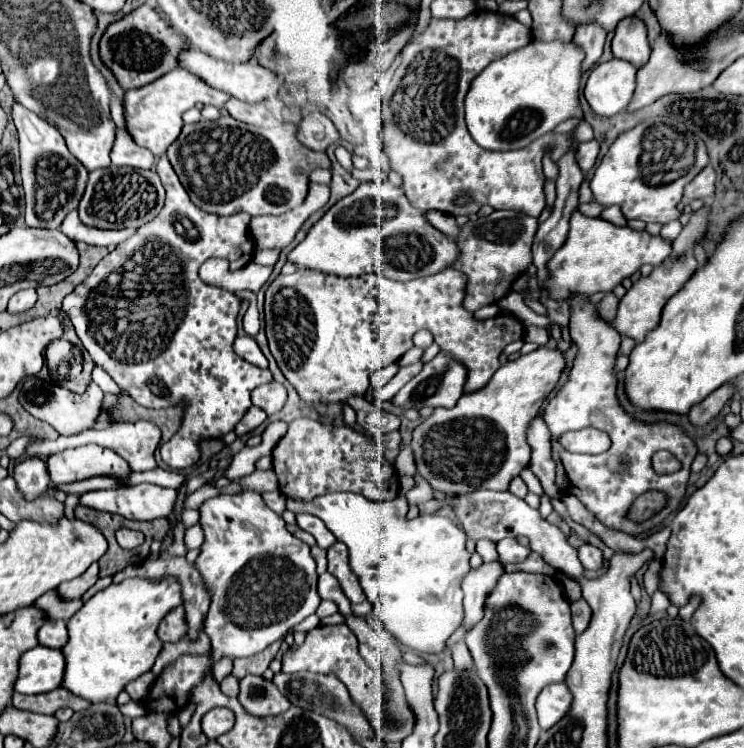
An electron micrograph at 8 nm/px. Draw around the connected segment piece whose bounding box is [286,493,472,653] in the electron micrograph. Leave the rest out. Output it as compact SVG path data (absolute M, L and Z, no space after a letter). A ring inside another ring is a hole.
M328 493L312 499L312 503L286 501L286 507L294 513L312 513L320 517L335 537L348 545L350 567L358 575L374 613L400 643L420 653L440 653L462 623L464 593L460 585L472 569L470 553L466 551L466 535L452 519L442 515L418 515L416 519L406 519L407 499L402 493L397 496L392 501L370 501L358 493Z

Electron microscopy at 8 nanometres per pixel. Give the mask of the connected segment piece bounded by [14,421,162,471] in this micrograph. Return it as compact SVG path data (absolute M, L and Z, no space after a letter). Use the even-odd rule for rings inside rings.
M136 421L136 423L120 423L120 425L112 425L104 431L84 431L84 435L72 435L72 437L58 437L58 439L43 440L39 443L31 443L24 455L20 455L18 459L14 459L14 465L18 465L20 461L24 461L32 456L36 455L52 455L52 453L60 453L64 449L72 449L72 447L78 447L78 445L88 445L88 443L96 443L96 445L102 445L102 447L108 447L112 451L116 451L120 457L124 457L130 467L134 471L150 471L150 469L156 469L156 459L154 459L154 451L156 447L160 445L160 439L162 439L162 431L150 423L150 421ZM50 447L50 449L48 449ZM48 449L48 451L46 451Z

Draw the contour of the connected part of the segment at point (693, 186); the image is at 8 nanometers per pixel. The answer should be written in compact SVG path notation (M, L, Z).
M708 165L704 167L704 171L700 171L684 189L684 199L692 201L692 199L704 199L704 197L712 197L714 195L714 181L716 181L716 173L714 169Z

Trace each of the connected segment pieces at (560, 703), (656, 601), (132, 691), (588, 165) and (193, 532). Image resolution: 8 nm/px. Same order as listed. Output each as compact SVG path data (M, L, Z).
M556 683L544 687L544 691L536 699L538 709L538 723L542 729L550 729L554 723L558 723L572 705L572 693L566 683Z
M656 591L654 597L652 597L652 609L650 613L658 613L658 611L666 611L670 607L670 601L668 597L662 593L662 591Z
M154 673L142 675L140 679L136 679L136 681L128 683L128 687L126 687L126 693L132 697L132 701L144 701L144 697L148 695L150 687L154 685L154 681L156 681L156 675L154 675Z
M596 139L586 141L586 143L578 143L578 147L576 147L576 163L584 173L594 167L596 157L598 157L598 141Z
M194 525L186 531L186 545L190 549L200 549L204 543L204 535L202 535L202 527L200 525Z

